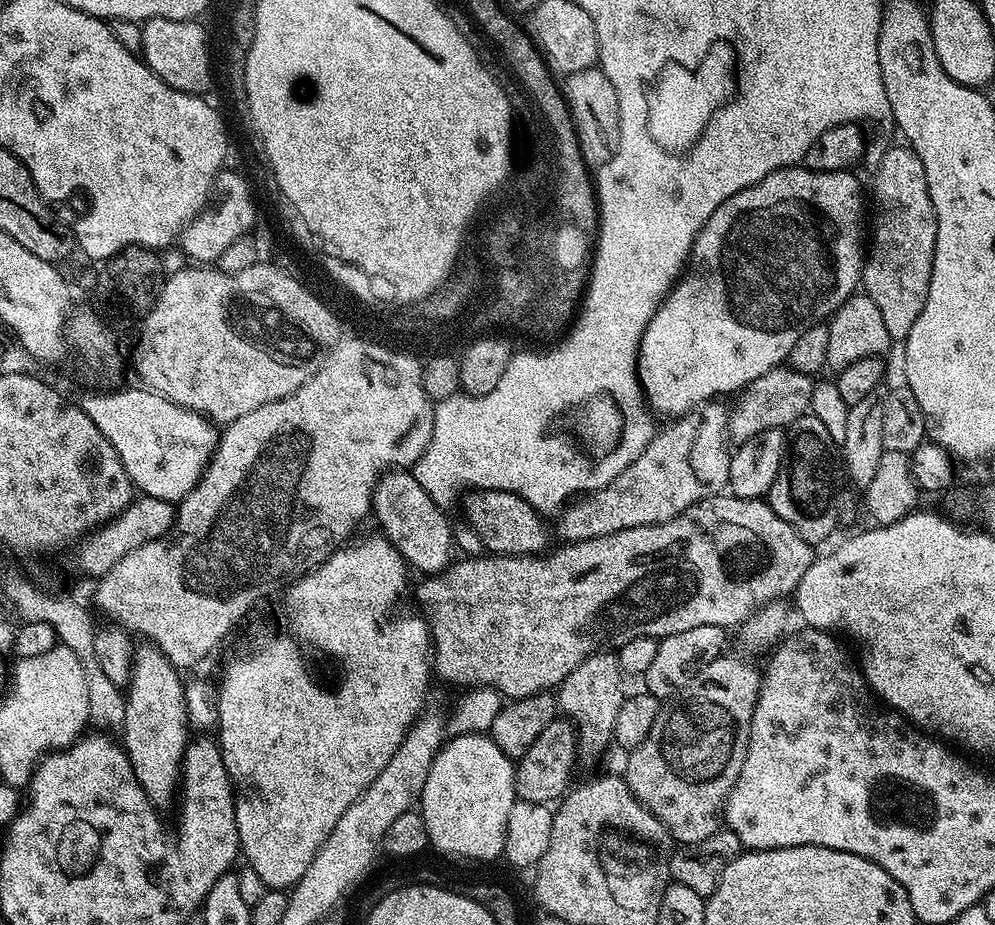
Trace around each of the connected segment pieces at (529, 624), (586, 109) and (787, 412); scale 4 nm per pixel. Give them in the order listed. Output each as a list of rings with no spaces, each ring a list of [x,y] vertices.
[[[731,494],[706,498],[690,506],[682,514],[670,518],[670,522],[662,522],[654,526],[634,526],[630,530],[618,530],[618,534],[606,534],[602,538],[590,538],[586,542],[577,544],[565,543],[560,547],[564,548],[554,549],[553,547],[547,554],[534,556],[483,554],[484,556],[472,556],[469,560],[458,561],[457,559],[449,563],[444,571],[421,579],[424,581],[416,588],[416,600],[420,603],[419,611],[428,621],[428,630],[432,633],[432,663],[437,677],[441,676],[448,684],[494,688],[501,697],[521,700],[539,692],[555,689],[593,652],[619,650],[626,642],[634,642],[634,638],[643,636],[663,638],[670,634],[682,634],[682,630],[694,630],[694,626],[735,629],[764,605],[784,598],[780,596],[791,597],[795,593],[798,582],[802,582],[802,574],[810,570],[814,559],[813,545],[803,540],[797,534],[796,528],[790,526],[790,522],[782,522],[782,518],[774,514],[774,510],[767,502],[763,499],[743,500]]]
[[[593,66],[586,70],[567,73],[563,81],[562,91],[564,101],[568,103],[568,109],[572,115],[572,121],[576,127],[578,146],[582,150],[582,158],[588,164],[589,169],[598,170],[618,150],[620,141],[620,115],[618,114],[618,94],[614,94],[614,86],[610,78],[599,66]]]
[[[784,364],[754,378],[754,382],[750,382],[747,388],[739,393],[740,401],[729,411],[728,435],[731,443],[739,446],[768,429],[789,427],[809,411],[814,384],[811,375],[796,371]]]

